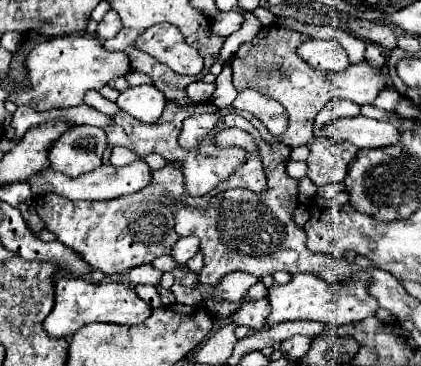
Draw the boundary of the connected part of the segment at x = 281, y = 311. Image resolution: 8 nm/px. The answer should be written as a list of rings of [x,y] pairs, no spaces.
[[[300,273],[292,275],[290,283],[280,285],[274,283],[268,287],[268,301],[270,301],[270,315],[266,319],[266,327],[278,325],[282,321],[296,321],[296,319],[308,319],[308,321],[324,321],[332,327],[340,327],[352,321],[360,321],[364,317],[374,315],[374,299],[366,291],[368,277],[356,275],[348,283],[324,283],[320,277],[312,277],[312,273]]]

